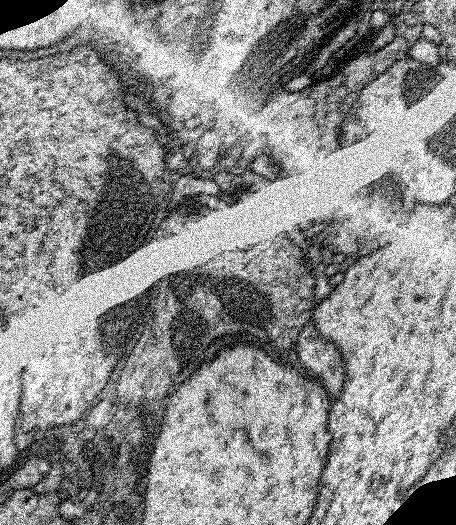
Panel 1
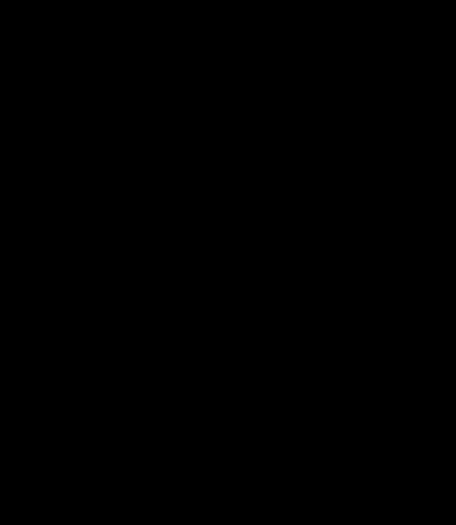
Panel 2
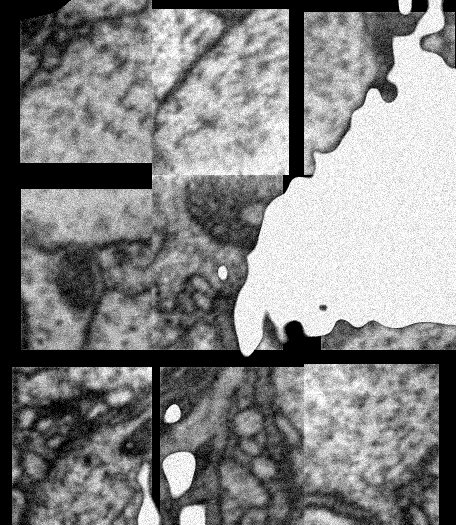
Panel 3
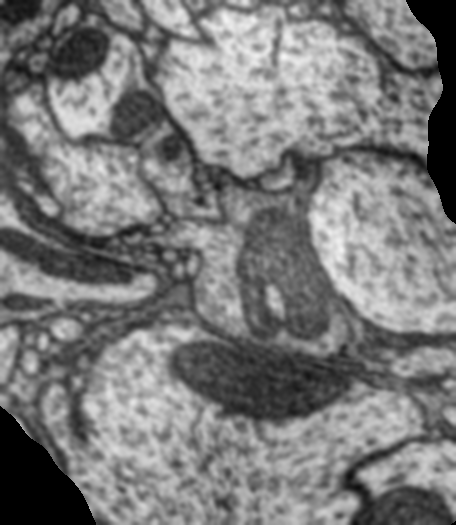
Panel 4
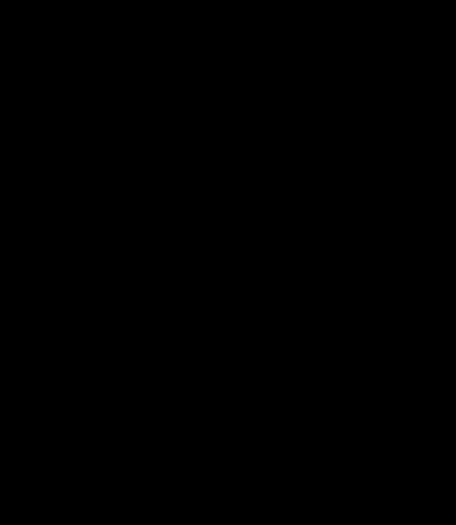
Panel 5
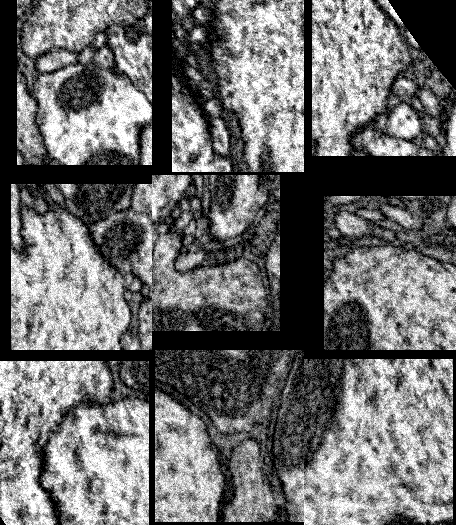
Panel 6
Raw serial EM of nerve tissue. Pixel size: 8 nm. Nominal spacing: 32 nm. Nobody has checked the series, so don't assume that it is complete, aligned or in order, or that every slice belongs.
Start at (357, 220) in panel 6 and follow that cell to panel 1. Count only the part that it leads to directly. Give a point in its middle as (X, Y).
(183, 106)

